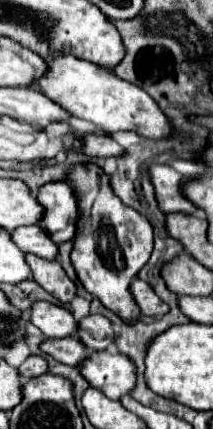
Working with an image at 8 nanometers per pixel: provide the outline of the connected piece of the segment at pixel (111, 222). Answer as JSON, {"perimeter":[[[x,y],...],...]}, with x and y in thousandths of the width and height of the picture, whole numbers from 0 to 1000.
{"perimeter":[[[366,380],[310,403],[366,464],[366,520],[338,557],[329,608],[394,674],[460,692],[488,716],[554,730],[582,748],[648,744],[648,711],[610,692],[610,655],[714,590],[714,524],[620,483],[592,483],[516,436],[516,413],[460,385]]]}

